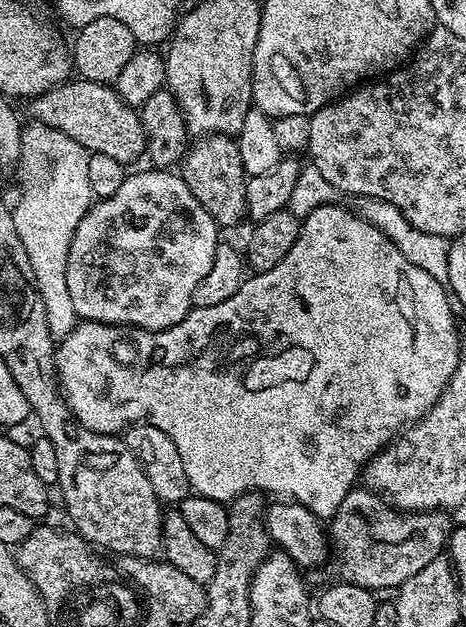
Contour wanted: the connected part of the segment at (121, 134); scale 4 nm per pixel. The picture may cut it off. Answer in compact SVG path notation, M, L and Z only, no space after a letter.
M73 78L41 96L32 97L28 104L30 121L61 130L67 138L75 138L90 154L107 154L126 166L145 156L145 131L140 111L127 106L127 102L119 98L116 87Z

